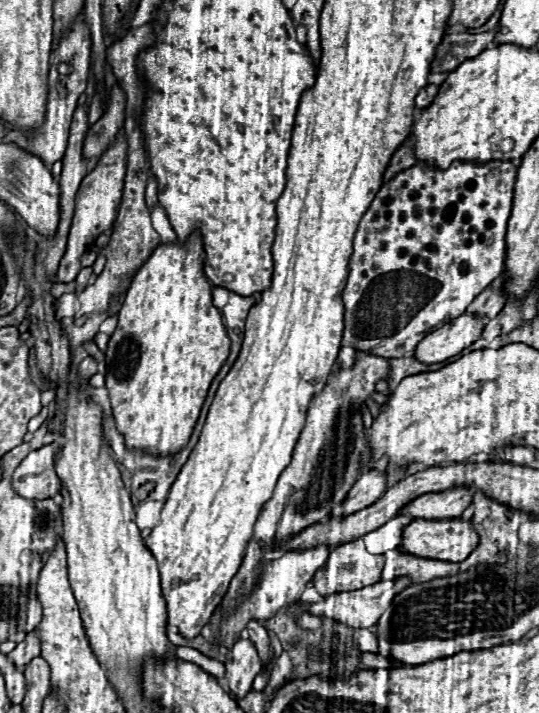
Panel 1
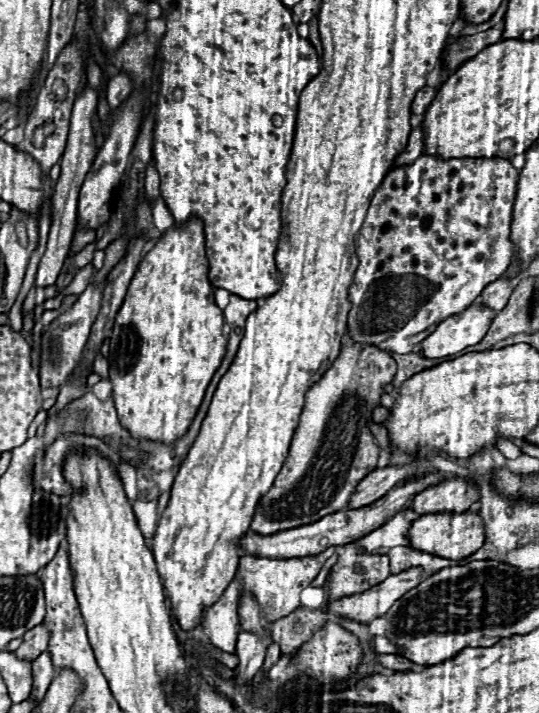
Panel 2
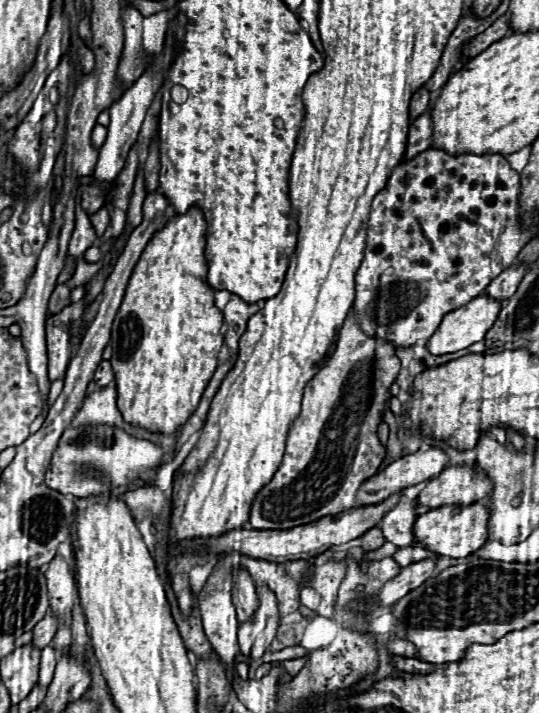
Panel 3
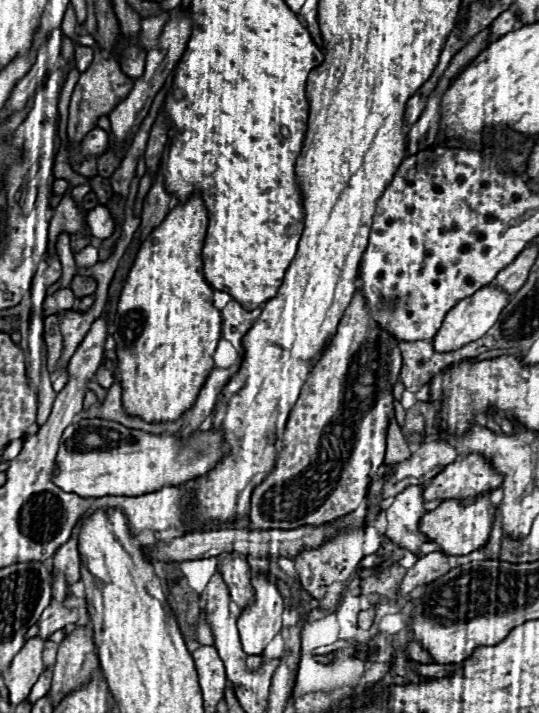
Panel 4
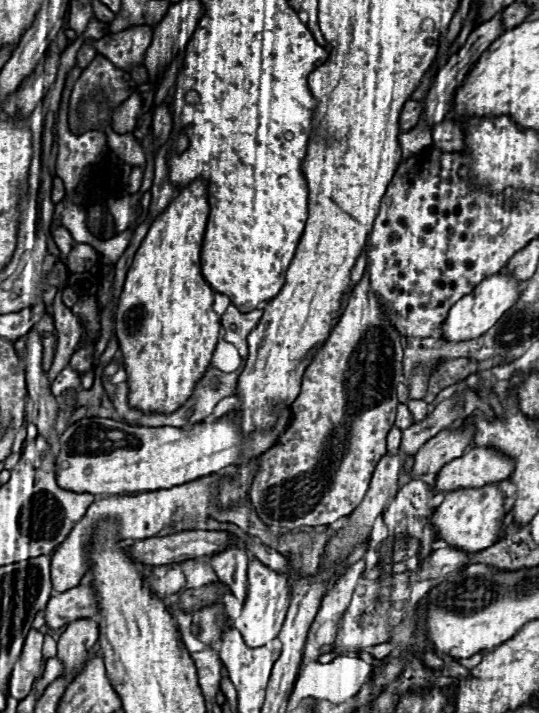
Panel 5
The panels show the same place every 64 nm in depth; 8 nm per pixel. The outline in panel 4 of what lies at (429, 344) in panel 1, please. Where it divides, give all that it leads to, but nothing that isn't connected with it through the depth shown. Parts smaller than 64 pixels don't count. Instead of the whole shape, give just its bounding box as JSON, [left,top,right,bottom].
[434,284,508,352]

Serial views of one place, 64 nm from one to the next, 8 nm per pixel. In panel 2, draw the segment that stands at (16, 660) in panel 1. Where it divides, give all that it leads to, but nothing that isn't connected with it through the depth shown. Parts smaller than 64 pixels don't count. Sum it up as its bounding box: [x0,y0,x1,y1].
[14,624,48,660]

